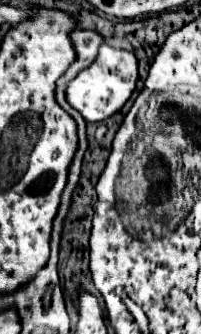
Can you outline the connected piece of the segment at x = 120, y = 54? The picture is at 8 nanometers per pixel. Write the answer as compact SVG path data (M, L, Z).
M102 45L96 61L88 69L84 69L76 79L72 79L68 83L66 97L68 97L68 103L74 109L78 109L86 121L104 121L122 109L122 105L134 93L136 81L138 81L136 55L126 49Z

